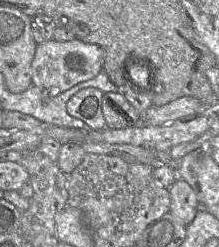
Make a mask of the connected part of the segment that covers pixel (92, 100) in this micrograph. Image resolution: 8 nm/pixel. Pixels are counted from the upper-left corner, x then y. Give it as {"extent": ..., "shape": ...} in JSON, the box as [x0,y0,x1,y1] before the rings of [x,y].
{"extent":[67,87,106,129],"shape":[[[93,87],[78,91],[67,102],[68,114],[82,120],[90,129],[105,129],[106,120],[102,113],[103,94],[104,92]]]}

